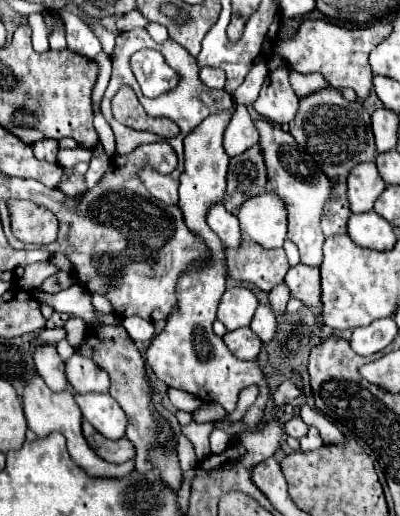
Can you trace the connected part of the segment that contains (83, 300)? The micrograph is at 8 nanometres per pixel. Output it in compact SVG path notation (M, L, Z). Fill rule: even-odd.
M72 285L72 287L68 287L68 289L60 291L60 293L54 293L54 295L44 293L42 289L32 289L32 293L38 297L40 303L50 305L54 311L80 317L92 329L100 327L100 321L96 319L94 307L90 303L90 293L84 291L80 285Z

